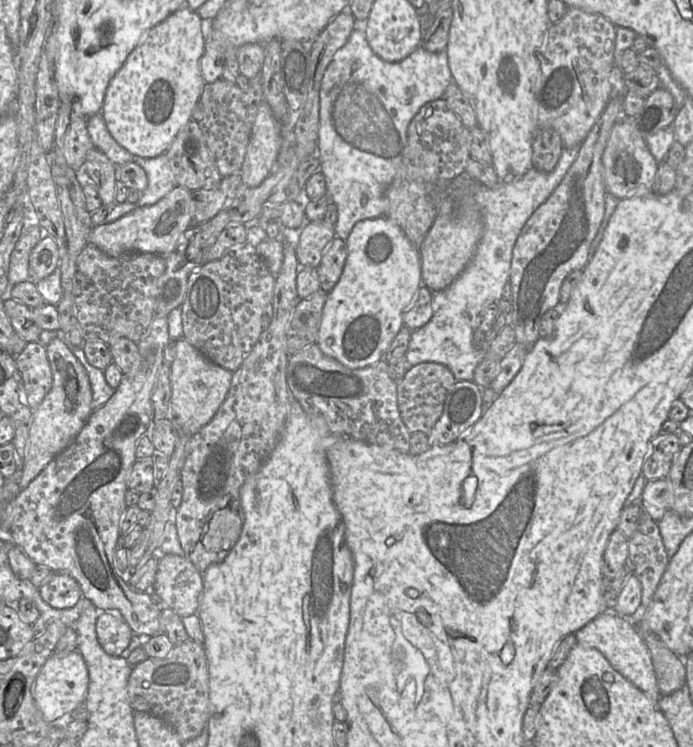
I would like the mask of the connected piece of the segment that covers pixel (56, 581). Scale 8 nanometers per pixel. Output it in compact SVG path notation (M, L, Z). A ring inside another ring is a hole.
M53 572L38 591L44 602L55 609L72 608L83 597L78 582L65 572Z

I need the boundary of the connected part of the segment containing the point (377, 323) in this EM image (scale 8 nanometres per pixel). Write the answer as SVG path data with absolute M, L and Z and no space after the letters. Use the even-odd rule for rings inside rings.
M379 217L375 219L366 219L357 222L349 237L346 239L347 246L347 258L344 265L342 275L335 285L335 287L327 293L325 305L322 311L321 322L318 331L318 338L316 344L319 346L321 351L338 361L342 365L350 369L360 369L373 365L380 360L384 360L384 355L395 336L398 334L400 329L404 326L403 314L411 306L415 299L415 296L419 288L423 285L422 273L421 273L421 262L418 255L418 250L412 243L406 238L400 228L390 221L387 217Z

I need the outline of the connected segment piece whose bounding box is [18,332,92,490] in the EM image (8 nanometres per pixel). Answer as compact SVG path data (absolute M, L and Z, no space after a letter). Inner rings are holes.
M62 332L46 346L53 384L42 403L34 411L25 449L24 465L18 486L25 489L46 466L79 434L92 413L92 390L87 372L63 340Z

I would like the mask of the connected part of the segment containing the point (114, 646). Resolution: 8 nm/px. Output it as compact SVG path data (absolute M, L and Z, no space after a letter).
M98 611L96 634L102 649L114 657L120 657L136 636L120 615L107 611Z

